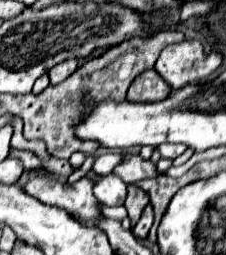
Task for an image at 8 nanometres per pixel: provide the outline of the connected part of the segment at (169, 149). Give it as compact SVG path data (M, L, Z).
M164 143L158 147L158 151L162 153L164 159L176 159L178 155L182 155L186 151L184 145L174 145L174 143Z

